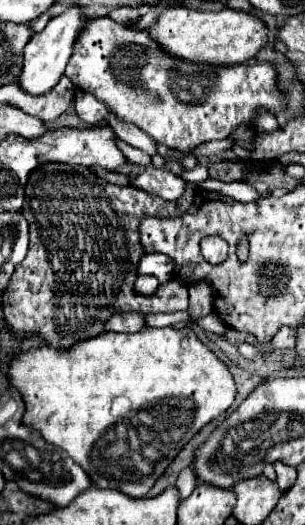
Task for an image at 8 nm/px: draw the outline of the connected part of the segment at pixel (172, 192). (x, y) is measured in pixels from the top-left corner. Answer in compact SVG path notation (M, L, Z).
M148 166L146 170L142 170L132 184L164 200L178 200L186 188L186 180L182 176L176 176L168 170L158 170L154 166Z

